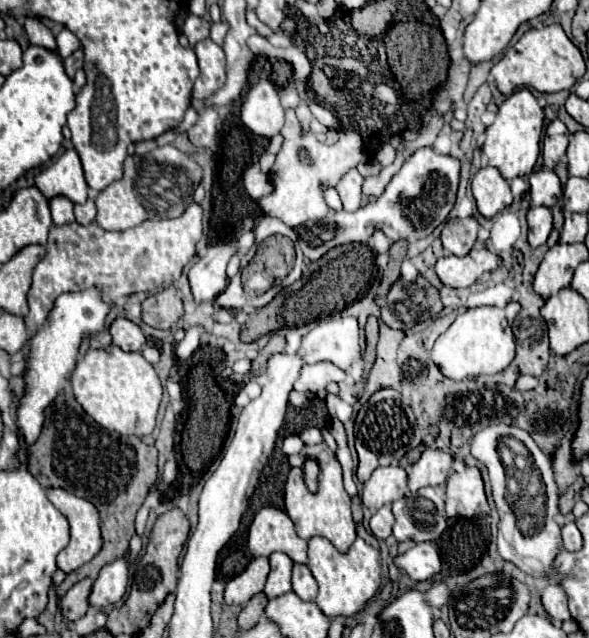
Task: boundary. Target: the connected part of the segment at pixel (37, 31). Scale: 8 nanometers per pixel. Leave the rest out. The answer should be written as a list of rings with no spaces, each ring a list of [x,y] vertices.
[[[27,17],[25,23],[23,23],[23,29],[25,29],[25,33],[27,33],[27,37],[33,45],[41,45],[41,47],[47,47],[47,49],[53,49],[53,51],[57,49],[53,33],[41,23],[39,17]]]

